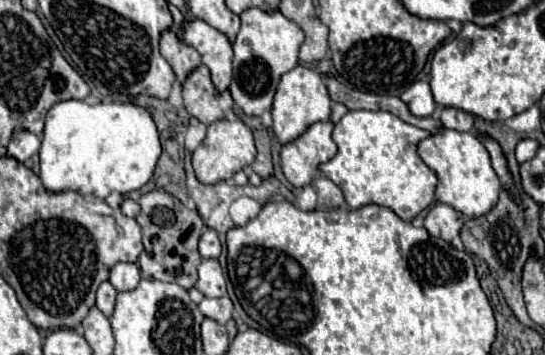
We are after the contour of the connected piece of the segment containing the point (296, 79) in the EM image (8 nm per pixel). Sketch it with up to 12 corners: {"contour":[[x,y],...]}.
{"contour":[[296,65],[280,77],[272,117],[280,143],[330,119],[322,75]]}

